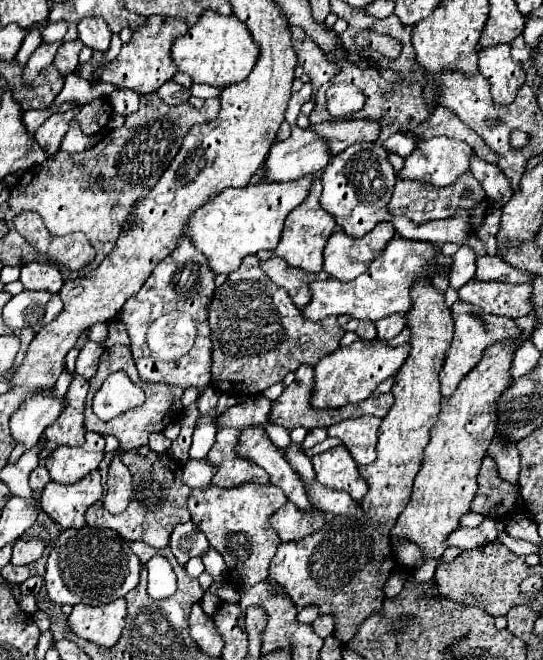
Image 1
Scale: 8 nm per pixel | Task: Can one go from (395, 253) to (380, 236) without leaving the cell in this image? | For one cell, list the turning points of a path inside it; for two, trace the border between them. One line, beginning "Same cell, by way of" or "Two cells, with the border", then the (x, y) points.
Two cells, with the border (327, 277), (335, 278), (342, 282), (353, 281), (353, 279), (369, 270), (371, 263), (394, 239)

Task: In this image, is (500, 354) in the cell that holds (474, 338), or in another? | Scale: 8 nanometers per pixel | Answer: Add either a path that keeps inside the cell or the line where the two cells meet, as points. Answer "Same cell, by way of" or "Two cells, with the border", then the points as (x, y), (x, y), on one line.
Two cells, with the border (442, 397), (453, 395), (463, 377), (479, 363), (483, 355), (486, 354), (486, 350), (490, 350), (497, 343), (509, 342), (513, 344), (521, 337)

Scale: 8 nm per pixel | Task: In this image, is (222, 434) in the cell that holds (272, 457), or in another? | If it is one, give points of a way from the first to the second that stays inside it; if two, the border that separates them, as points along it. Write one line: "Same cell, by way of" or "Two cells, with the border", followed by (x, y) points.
Two cells, with the border (242, 430), (240, 441), (238, 446), (236, 446), (236, 452), (245, 459), (250, 459), (259, 467), (262, 467), (269, 474), (272, 484)

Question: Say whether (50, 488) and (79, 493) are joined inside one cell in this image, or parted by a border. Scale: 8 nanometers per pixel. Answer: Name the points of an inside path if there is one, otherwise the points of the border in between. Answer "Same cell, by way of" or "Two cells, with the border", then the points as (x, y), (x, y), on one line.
Same cell, by way of (76, 498)

